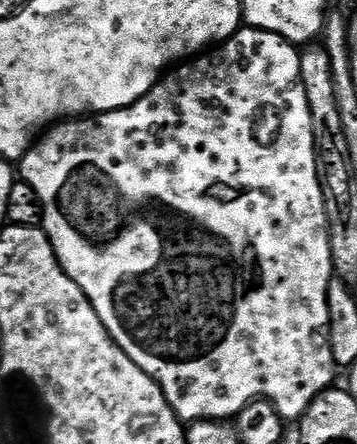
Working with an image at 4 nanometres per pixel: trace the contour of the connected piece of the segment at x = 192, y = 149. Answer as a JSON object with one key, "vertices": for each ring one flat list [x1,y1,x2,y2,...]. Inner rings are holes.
{"vertices":[[243,26,229,40,222,41,209,54,191,58,177,65,173,70,167,71,154,88,148,90,148,94,144,94,144,98,140,98,132,106,111,112,87,114,81,118,71,118,55,123,37,143,23,154,20,167,22,167,22,172,20,168,21,179,27,180,32,186,32,190,36,190,36,194,40,194,40,202,42,203,41,227,56,250,56,258,60,262,60,266,68,274,68,278,72,278,72,282,76,282,76,286,80,286,80,290,84,290,88,302,92,302,100,322,108,330,111,338,120,346,120,350,124,350,124,354,128,354,128,358,132,358,132,362,136,362,136,366,140,366,140,370,144,370,144,374,148,374,158,383,168,406,172,406,172,410,177,414,179,420,183,422,195,420,226,422,231,418,238,417,240,410,244,410,244,406,248,406,252,400,267,400,281,414,283,421,294,420,294,422,298,422,308,410,308,406,312,406,314,399,335,383,336,365,332,358,332,346,328,342,328,286,334,276,334,263,330,249,330,227,326,217,326,203,324,202,322,183,318,177,318,163,314,153,312,114,308,110,308,98,304,94,304,86,300,78,300,52,295,45,271,32]]}

